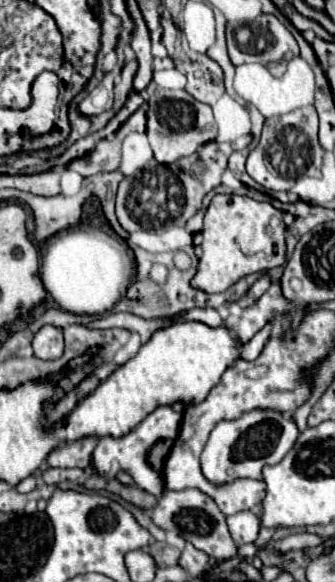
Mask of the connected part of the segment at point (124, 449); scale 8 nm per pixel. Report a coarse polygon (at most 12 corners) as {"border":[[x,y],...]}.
{"border":[[158,406],[120,438],[100,438],[88,470],[112,462],[142,490],[162,496],[162,473],[146,462],[160,438],[176,438],[182,414]]}

